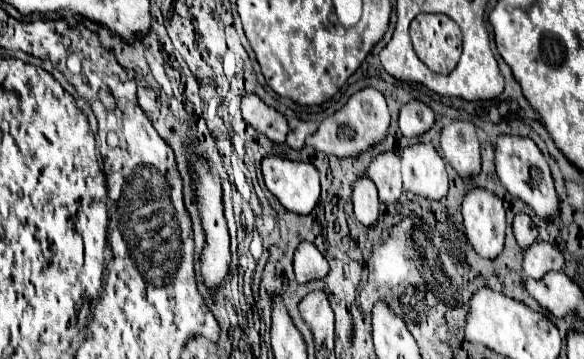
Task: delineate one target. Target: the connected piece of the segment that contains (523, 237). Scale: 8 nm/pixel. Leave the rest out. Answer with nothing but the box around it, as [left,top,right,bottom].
[512,212,538,250]

